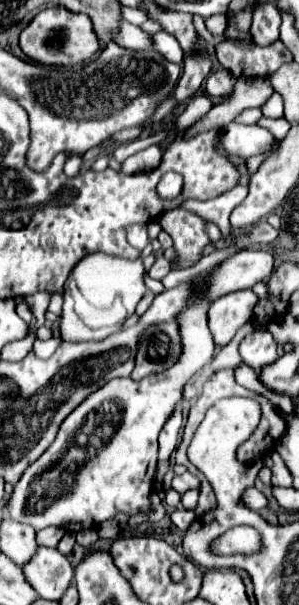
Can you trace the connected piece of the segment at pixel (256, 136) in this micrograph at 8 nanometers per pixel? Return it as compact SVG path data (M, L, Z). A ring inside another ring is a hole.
M229 123L221 135L223 149L229 155L237 155L243 159L269 153L273 149L273 143L275 143L275 137L259 125Z

